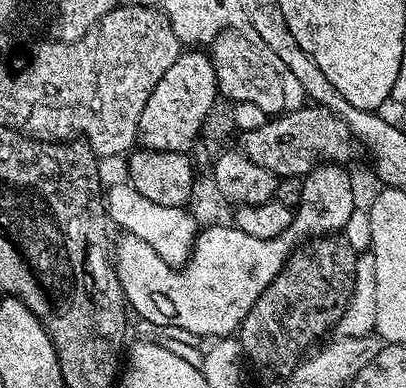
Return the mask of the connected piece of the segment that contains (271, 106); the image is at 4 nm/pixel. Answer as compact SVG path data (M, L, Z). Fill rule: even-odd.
M235 31L220 33L212 40L210 56L216 72L216 87L221 98L229 97L229 102L232 103L237 101L255 103L269 115L285 112L282 83L278 79L278 71L270 67L267 56L257 48L252 37L243 37L241 33Z

